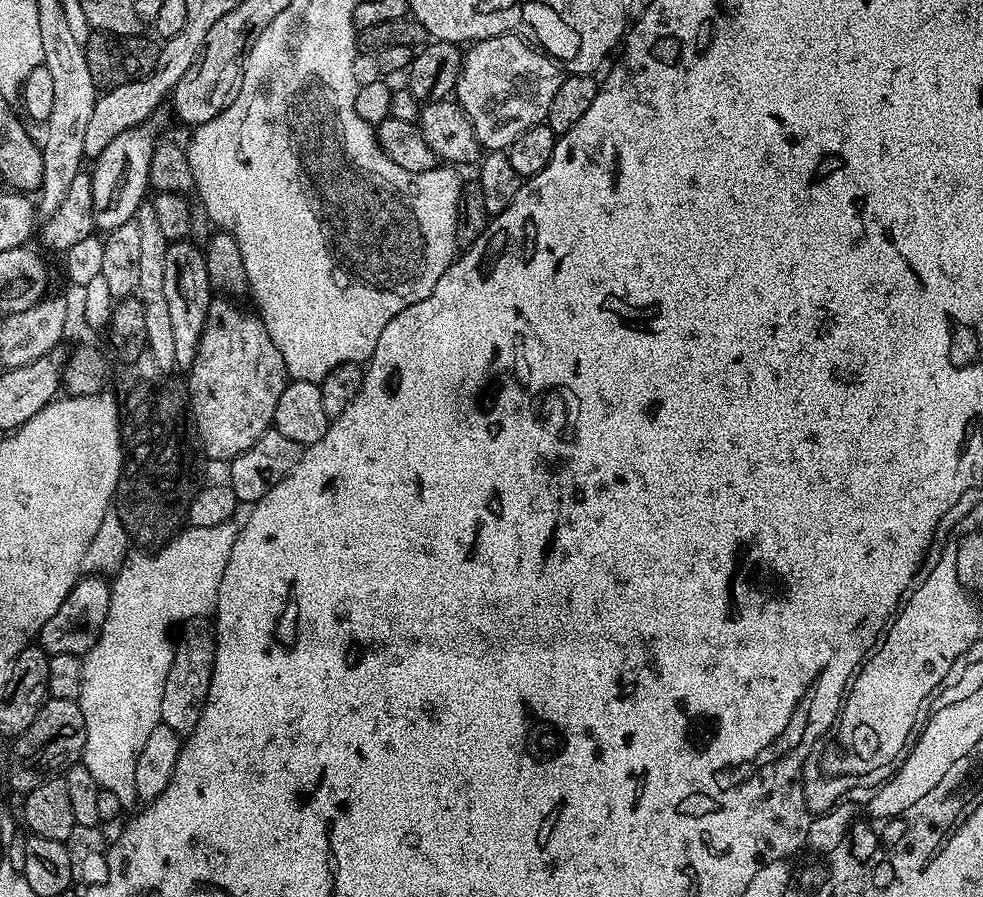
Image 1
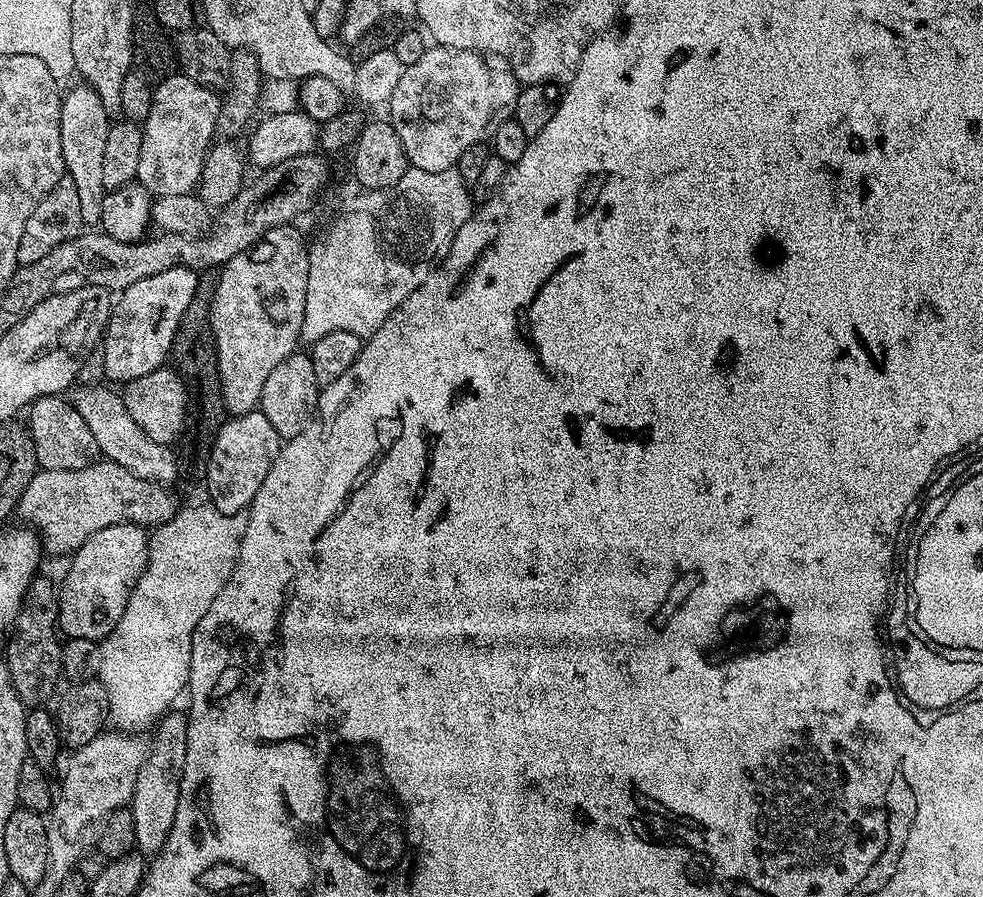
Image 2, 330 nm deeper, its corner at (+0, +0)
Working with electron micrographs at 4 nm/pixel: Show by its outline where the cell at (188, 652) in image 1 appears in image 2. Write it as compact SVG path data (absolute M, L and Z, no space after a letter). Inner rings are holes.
M169 710L155 725L150 751L140 768L134 786L131 809L134 818L135 851L145 858L151 858L164 849L166 838L174 826L178 814L182 774L186 766L186 738L188 737L188 717L183 711Z

